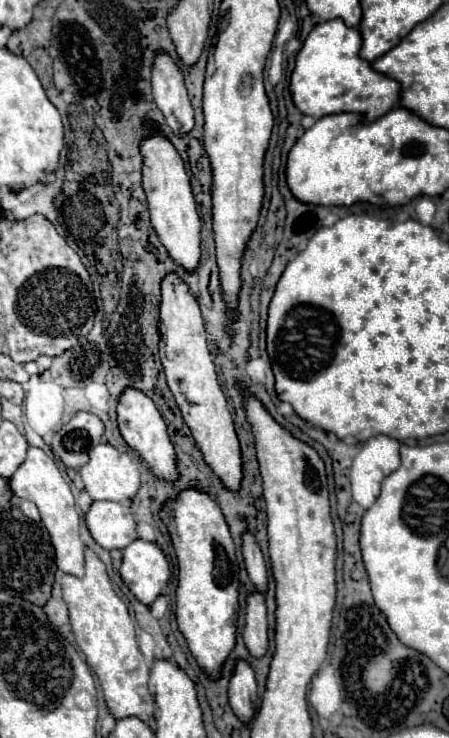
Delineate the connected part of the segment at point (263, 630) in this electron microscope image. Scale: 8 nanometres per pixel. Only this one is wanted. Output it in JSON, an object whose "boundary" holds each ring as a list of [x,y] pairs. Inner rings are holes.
{"boundary":[[[249,592],[245,608],[245,628],[243,640],[251,656],[263,656],[267,650],[267,612],[265,598],[259,592]]]}

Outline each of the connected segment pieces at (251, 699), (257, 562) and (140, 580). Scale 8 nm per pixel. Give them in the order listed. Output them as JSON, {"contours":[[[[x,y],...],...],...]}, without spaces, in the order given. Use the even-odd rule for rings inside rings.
{"contours":[[[[237,658],[229,680],[229,704],[241,720],[249,720],[255,712],[255,702],[257,702],[255,672],[247,660]]],[[[243,532],[241,542],[243,542],[241,550],[243,550],[243,558],[245,558],[249,578],[259,592],[265,592],[267,590],[267,568],[265,568],[263,554],[261,554],[261,548],[259,548],[253,532]]],[[[135,540],[127,548],[123,548],[119,574],[123,584],[133,592],[133,596],[141,604],[151,606],[165,588],[171,576],[171,568],[165,554],[153,542]]]]}

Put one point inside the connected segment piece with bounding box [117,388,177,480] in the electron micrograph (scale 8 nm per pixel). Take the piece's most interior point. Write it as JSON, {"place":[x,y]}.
{"place":[143,429]}

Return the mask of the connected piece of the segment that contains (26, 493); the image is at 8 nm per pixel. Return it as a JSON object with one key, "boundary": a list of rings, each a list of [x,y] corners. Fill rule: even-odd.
{"boundary":[[[31,446],[27,450],[25,462],[13,474],[9,484],[11,484],[11,490],[19,498],[25,498],[39,508],[41,522],[45,524],[45,528],[51,536],[53,548],[55,548],[57,568],[65,574],[71,574],[71,576],[83,576],[85,556],[83,556],[83,542],[79,538],[79,514],[75,510],[75,500],[73,500],[73,494],[69,490],[69,484],[63,480],[57,462],[51,456],[47,456],[43,450]]]}

